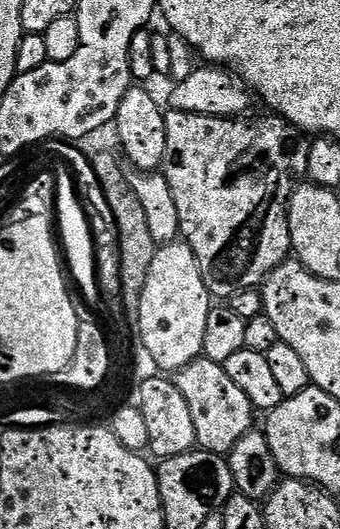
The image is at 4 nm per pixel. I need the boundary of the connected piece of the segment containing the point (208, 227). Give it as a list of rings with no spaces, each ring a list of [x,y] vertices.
[[[170,110],[166,114],[168,148],[166,149],[164,173],[168,180],[168,188],[172,188],[172,196],[176,199],[176,212],[180,212],[180,234],[184,241],[190,245],[200,264],[200,276],[204,276],[204,284],[208,288],[208,292],[218,300],[229,300],[234,294],[261,287],[270,277],[270,273],[280,263],[291,257],[290,229],[288,228],[290,197],[294,194],[296,183],[306,178],[306,169],[308,168],[308,148],[311,139],[303,131],[294,127],[286,118],[277,116],[266,116],[270,118],[250,117],[213,118],[212,116],[180,112],[179,110]]]

